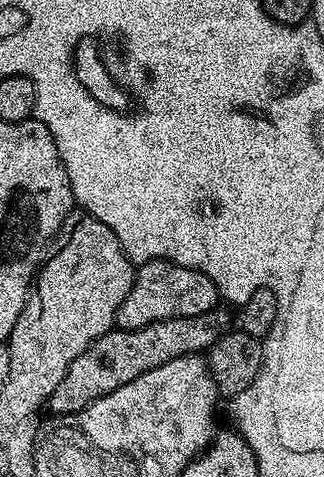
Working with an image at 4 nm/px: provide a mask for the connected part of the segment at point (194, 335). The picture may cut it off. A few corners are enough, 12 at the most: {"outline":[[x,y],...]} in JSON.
{"outline":[[213,310],[107,332],[70,362],[46,405],[58,416],[229,327]]}

